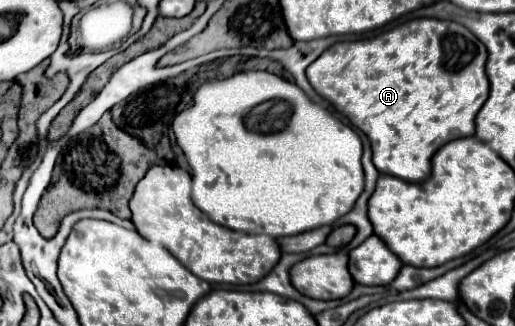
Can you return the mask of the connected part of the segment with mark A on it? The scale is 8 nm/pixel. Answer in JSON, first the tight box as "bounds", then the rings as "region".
{"bounds":[308,18,490,182],"region":[[[418,18],[376,38],[336,42],[316,62],[312,62],[312,66],[308,66],[308,80],[322,98],[332,102],[338,112],[366,132],[372,144],[374,166],[382,174],[406,182],[420,182],[430,176],[432,156],[444,144],[456,138],[474,136],[474,118],[490,92],[486,58],[486,46],[468,28],[450,20]]]}

